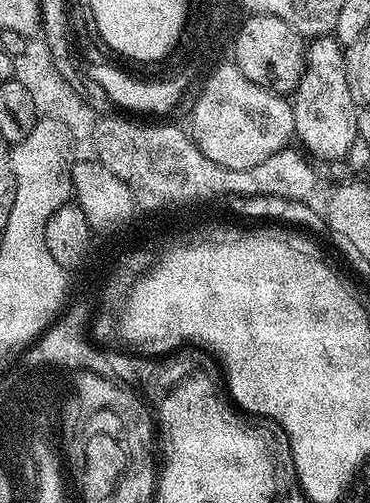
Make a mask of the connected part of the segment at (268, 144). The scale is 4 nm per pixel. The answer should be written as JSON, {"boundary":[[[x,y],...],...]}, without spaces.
{"boundary":[[[226,67],[210,80],[195,111],[195,135],[202,143],[208,161],[228,169],[252,169],[285,148],[288,129],[292,129],[294,108],[289,98],[279,92],[267,94],[250,86],[238,72]]]}

